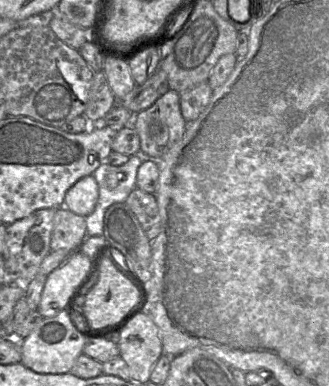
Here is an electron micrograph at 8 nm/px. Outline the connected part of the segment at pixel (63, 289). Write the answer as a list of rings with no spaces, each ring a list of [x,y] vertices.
[[[80,251],[47,275],[37,311],[51,318],[63,311],[68,297],[89,268],[90,258]]]

